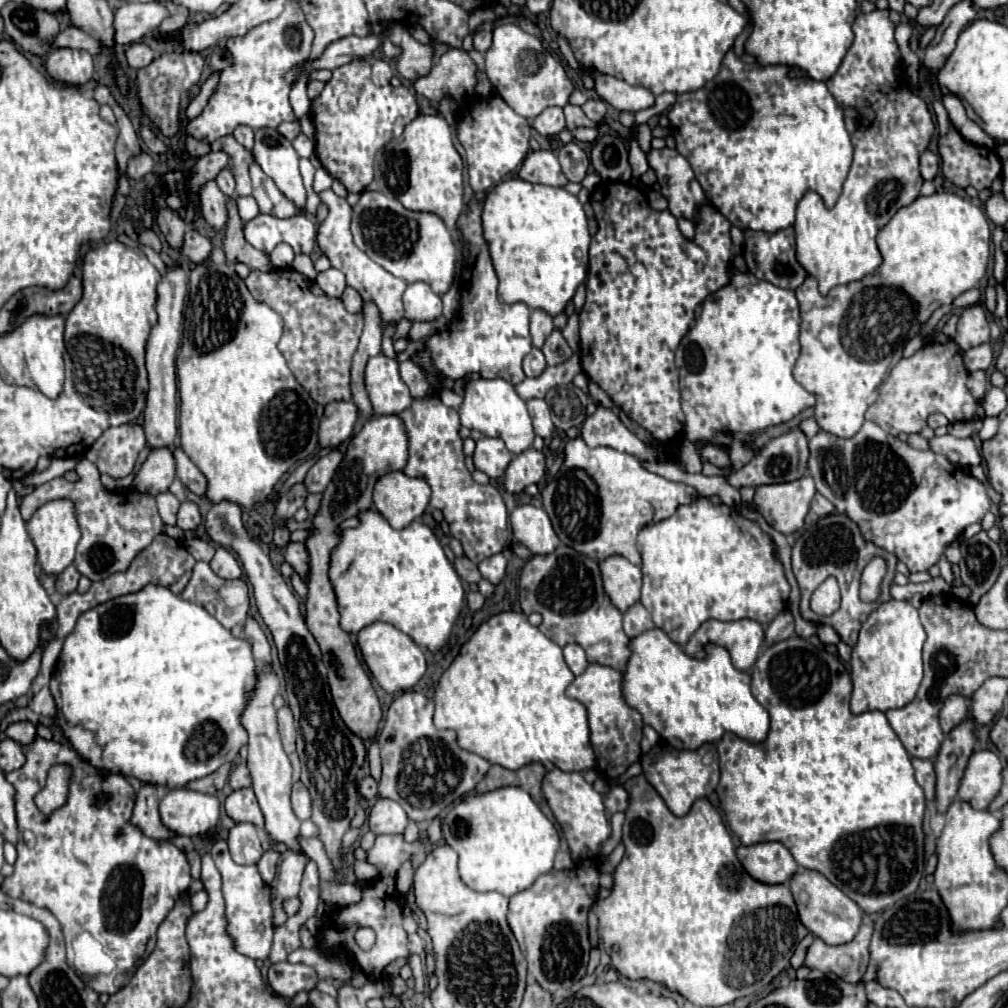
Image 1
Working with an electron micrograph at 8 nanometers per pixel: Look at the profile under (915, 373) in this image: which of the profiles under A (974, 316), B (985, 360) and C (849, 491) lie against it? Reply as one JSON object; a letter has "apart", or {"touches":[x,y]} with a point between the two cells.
{"A":{"touches":[957,344]},"B":{"touches":[964,363]},"C":{"touches":[881,427]}}

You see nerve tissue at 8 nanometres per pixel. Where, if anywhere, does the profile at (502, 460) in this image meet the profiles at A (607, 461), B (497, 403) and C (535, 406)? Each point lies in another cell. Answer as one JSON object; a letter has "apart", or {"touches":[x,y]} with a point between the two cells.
{"A":"apart","B":{"touches":[503,443]},"C":"apart"}

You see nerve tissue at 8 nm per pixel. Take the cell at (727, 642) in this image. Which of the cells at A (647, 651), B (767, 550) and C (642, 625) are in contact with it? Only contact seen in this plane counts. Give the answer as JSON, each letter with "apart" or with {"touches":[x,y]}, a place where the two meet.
{"A":{"touches":[721,647]},"B":{"touches":[724,621]},"C":"apart"}

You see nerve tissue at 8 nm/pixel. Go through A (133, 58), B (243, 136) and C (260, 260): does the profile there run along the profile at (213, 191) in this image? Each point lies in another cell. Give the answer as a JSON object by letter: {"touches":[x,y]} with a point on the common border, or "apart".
{"A":"apart","B":"apart","C":{"touches":[226,214]}}

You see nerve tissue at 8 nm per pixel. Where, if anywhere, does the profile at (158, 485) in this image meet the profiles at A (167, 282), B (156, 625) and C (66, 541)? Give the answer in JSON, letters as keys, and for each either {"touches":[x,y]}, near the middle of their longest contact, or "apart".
{"A":{"touches":[160,447]},"B":"apart","C":"apart"}

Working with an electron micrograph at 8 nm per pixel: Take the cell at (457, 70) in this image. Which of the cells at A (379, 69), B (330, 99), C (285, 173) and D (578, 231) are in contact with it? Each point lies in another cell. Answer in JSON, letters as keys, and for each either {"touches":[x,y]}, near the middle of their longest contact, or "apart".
{"A":"apart","B":{"touches":[414,92]},"C":"apart","D":"apart"}

